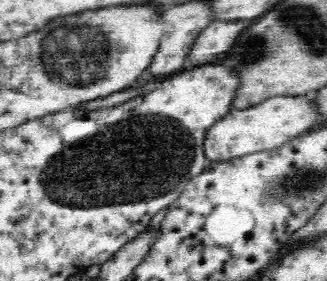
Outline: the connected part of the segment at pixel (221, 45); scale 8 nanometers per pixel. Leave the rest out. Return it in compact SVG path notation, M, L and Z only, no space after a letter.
M211 21L194 43L186 65L204 65L214 61L216 55L226 53L228 47L232 47L232 43L236 43L240 31L248 27L246 21Z

